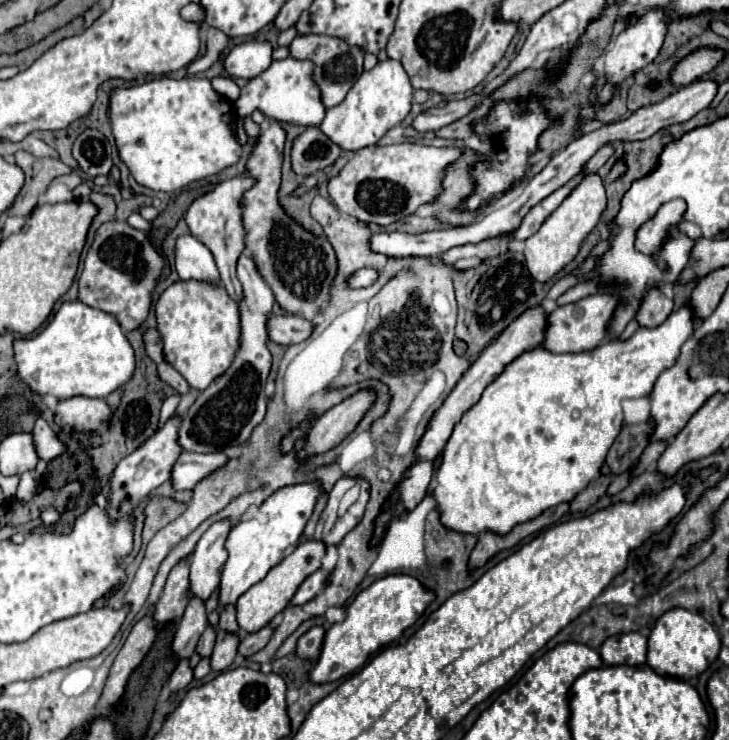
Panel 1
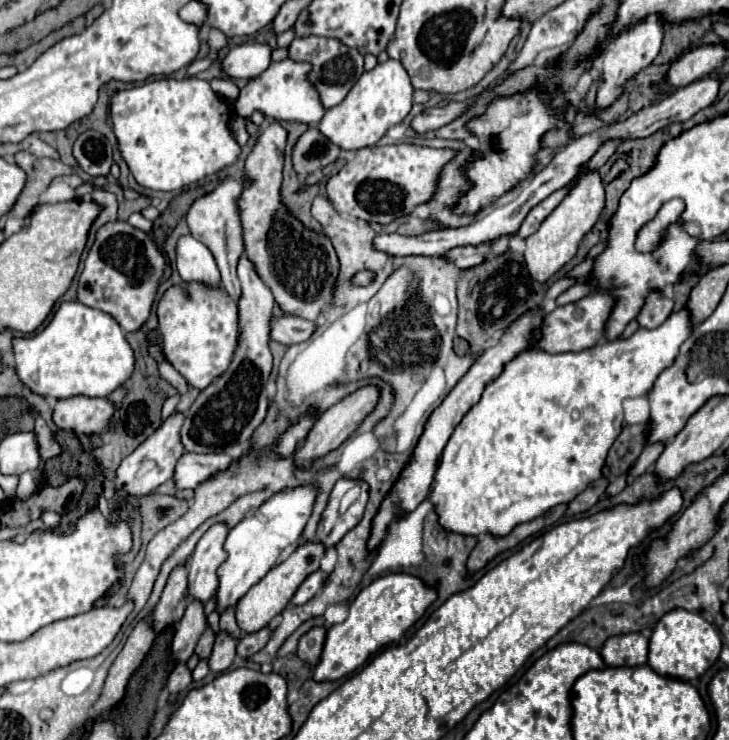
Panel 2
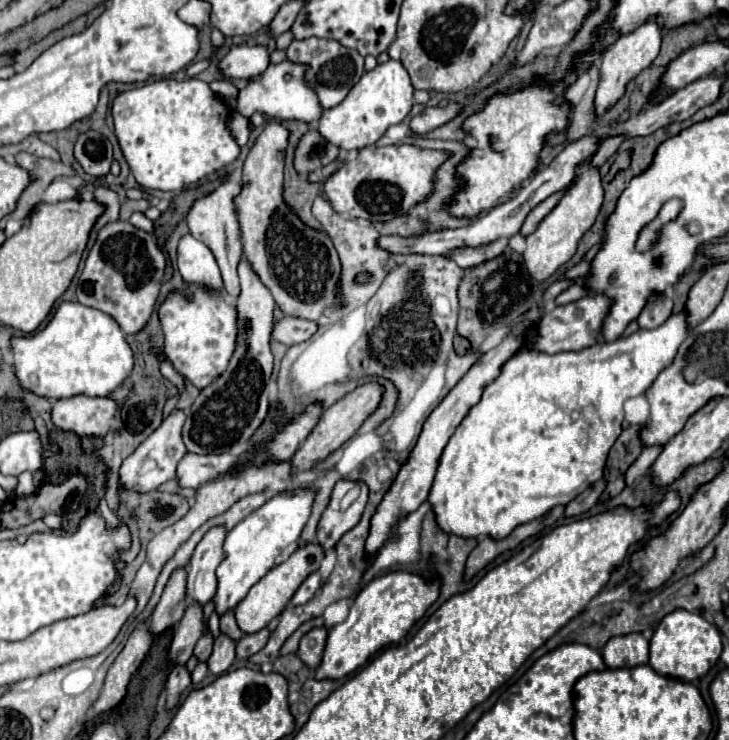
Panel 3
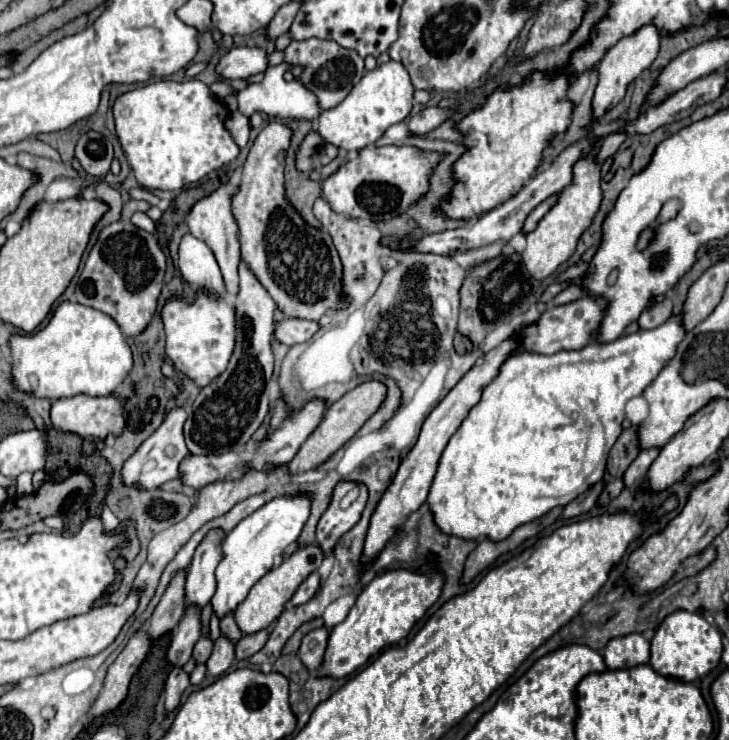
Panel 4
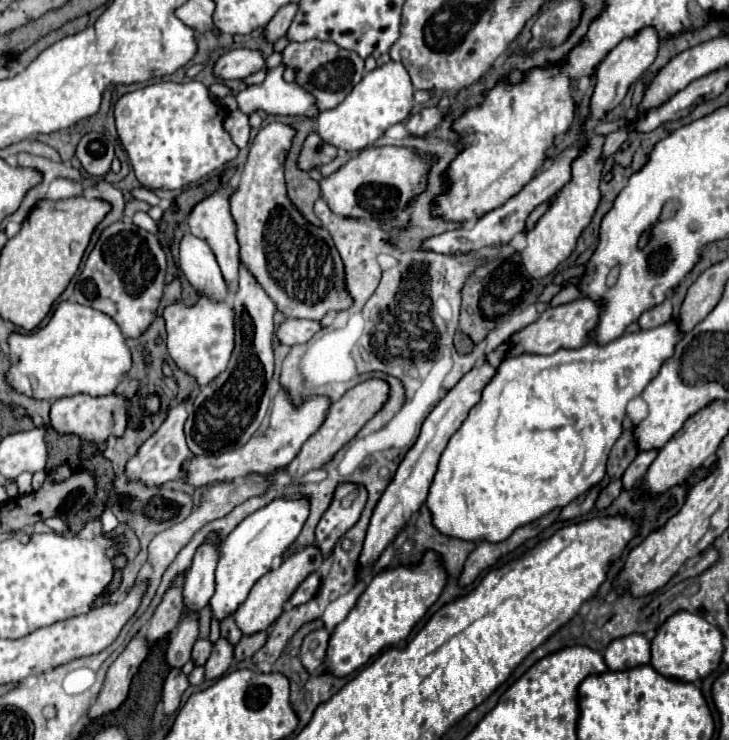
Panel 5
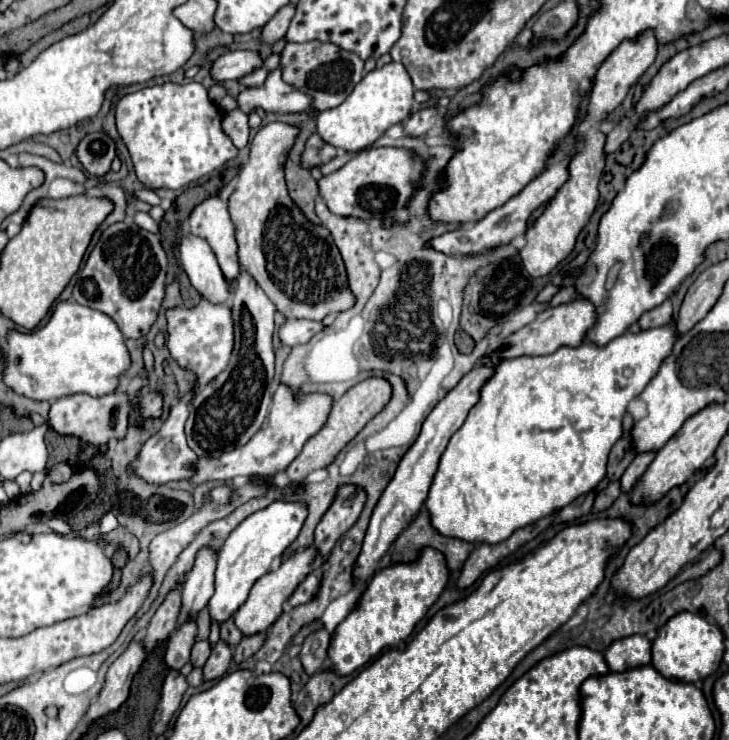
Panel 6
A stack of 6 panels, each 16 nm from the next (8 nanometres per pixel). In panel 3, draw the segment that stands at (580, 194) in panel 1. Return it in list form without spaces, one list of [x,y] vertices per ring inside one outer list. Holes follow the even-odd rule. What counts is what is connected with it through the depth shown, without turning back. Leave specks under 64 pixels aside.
[[[588,158],[576,166],[574,180],[570,186],[566,186],[560,202],[550,210],[550,214],[544,216],[538,228],[526,236],[526,250],[522,256],[532,278],[542,282],[548,276],[552,276],[564,262],[572,258],[572,254],[576,252],[578,240],[594,224],[596,214],[600,212],[602,200],[604,200],[604,192],[600,184],[600,168],[592,164],[592,158]]]

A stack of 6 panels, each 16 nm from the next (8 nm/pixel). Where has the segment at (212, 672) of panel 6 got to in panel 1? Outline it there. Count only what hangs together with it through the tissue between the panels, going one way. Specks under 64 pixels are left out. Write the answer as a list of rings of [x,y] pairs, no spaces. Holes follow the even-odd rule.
[[[224,630],[218,632],[214,652],[210,656],[210,668],[214,672],[224,672],[234,662],[238,642],[240,642],[238,636],[232,636],[230,632],[224,632]]]

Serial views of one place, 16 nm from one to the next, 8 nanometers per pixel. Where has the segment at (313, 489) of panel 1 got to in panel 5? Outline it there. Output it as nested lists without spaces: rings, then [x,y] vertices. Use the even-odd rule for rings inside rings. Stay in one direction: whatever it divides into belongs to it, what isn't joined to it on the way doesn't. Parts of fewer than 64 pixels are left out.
[[[272,500],[262,510],[256,510],[248,518],[244,518],[224,540],[220,548],[220,560],[216,568],[216,592],[210,600],[212,618],[222,622],[224,618],[232,616],[238,606],[246,600],[250,588],[258,578],[262,578],[276,556],[298,538],[304,522],[308,518],[308,502],[306,500]]]

